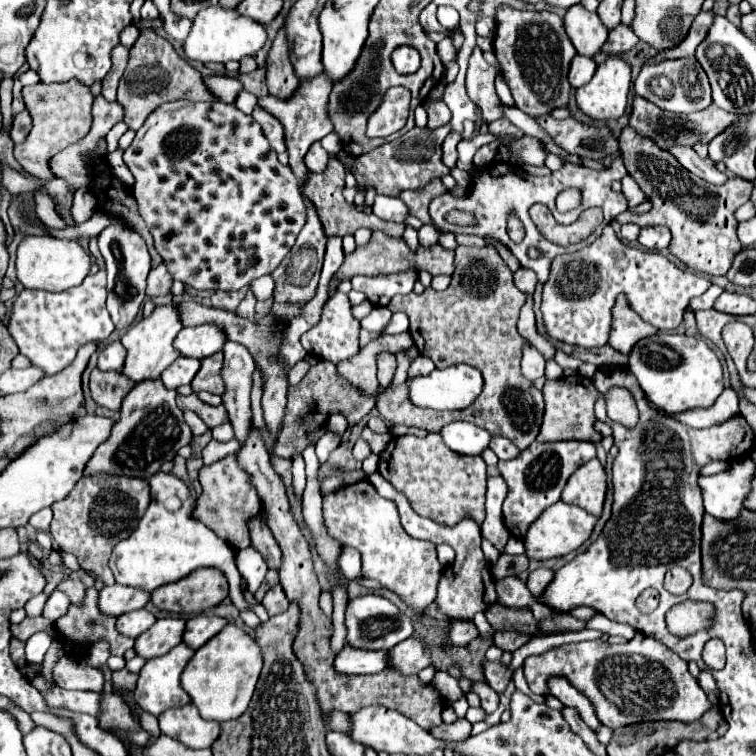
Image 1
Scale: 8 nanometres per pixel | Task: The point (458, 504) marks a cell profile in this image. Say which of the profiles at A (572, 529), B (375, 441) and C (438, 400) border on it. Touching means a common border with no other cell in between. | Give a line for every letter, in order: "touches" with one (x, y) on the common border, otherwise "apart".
A: apart
B: touches (385, 447)
C: apart

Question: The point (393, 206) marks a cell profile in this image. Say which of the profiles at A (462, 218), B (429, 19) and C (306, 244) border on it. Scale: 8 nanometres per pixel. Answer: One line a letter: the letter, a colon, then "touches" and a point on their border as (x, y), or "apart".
A: apart
B: apart
C: apart

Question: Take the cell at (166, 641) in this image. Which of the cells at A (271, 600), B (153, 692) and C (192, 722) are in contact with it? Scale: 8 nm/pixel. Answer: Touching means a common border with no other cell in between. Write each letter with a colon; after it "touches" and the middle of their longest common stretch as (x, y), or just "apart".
A: apart
B: touches (165, 653)
C: apart

